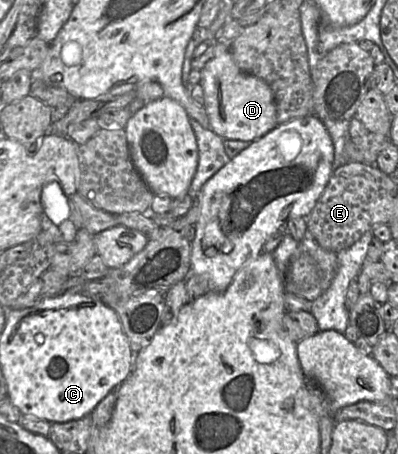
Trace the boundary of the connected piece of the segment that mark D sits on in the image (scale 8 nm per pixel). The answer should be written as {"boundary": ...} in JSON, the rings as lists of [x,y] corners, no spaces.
{"boundary":[[[220,40],[213,57],[201,70],[201,85],[204,91],[204,108],[209,118],[210,129],[218,136],[225,139],[253,142],[278,126],[276,106],[273,92],[269,85],[262,79],[243,72],[235,63],[229,42]]]}

